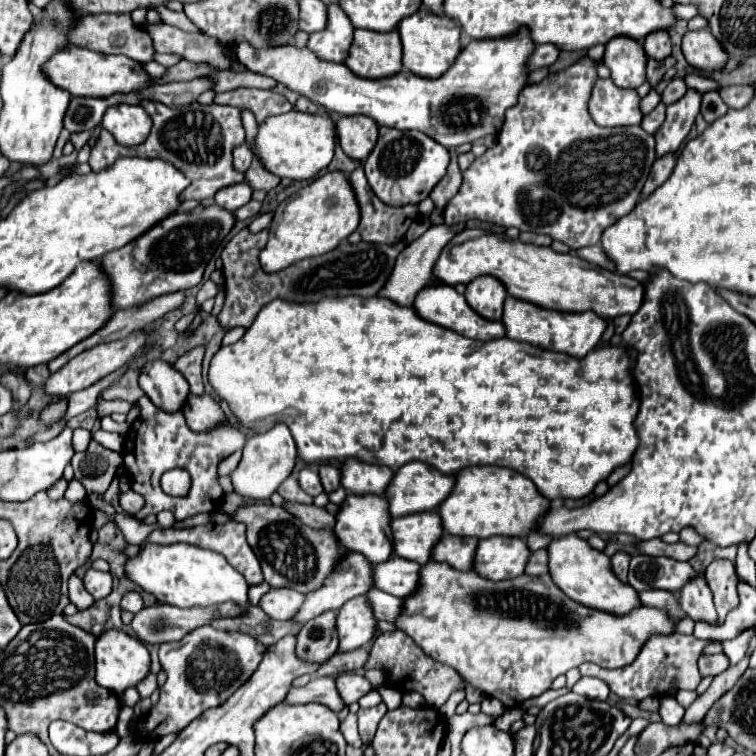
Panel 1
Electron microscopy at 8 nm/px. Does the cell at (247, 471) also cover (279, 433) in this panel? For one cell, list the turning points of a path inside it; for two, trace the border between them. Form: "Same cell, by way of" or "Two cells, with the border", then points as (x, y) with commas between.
Same cell, by way of (271, 459)

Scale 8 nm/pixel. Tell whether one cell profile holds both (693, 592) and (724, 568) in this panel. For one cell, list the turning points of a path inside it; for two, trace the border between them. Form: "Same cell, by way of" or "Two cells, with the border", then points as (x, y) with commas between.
Two cells, with the border (704, 573), (707, 586), (710, 588), (713, 597), (714, 607), (716, 608), (718, 614), (719, 624)

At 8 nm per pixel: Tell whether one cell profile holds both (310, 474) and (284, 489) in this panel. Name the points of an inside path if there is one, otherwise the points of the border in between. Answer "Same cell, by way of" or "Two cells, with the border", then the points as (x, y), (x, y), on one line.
Two cells, with the border (298, 475), (297, 478), (300, 487), (313, 498)

